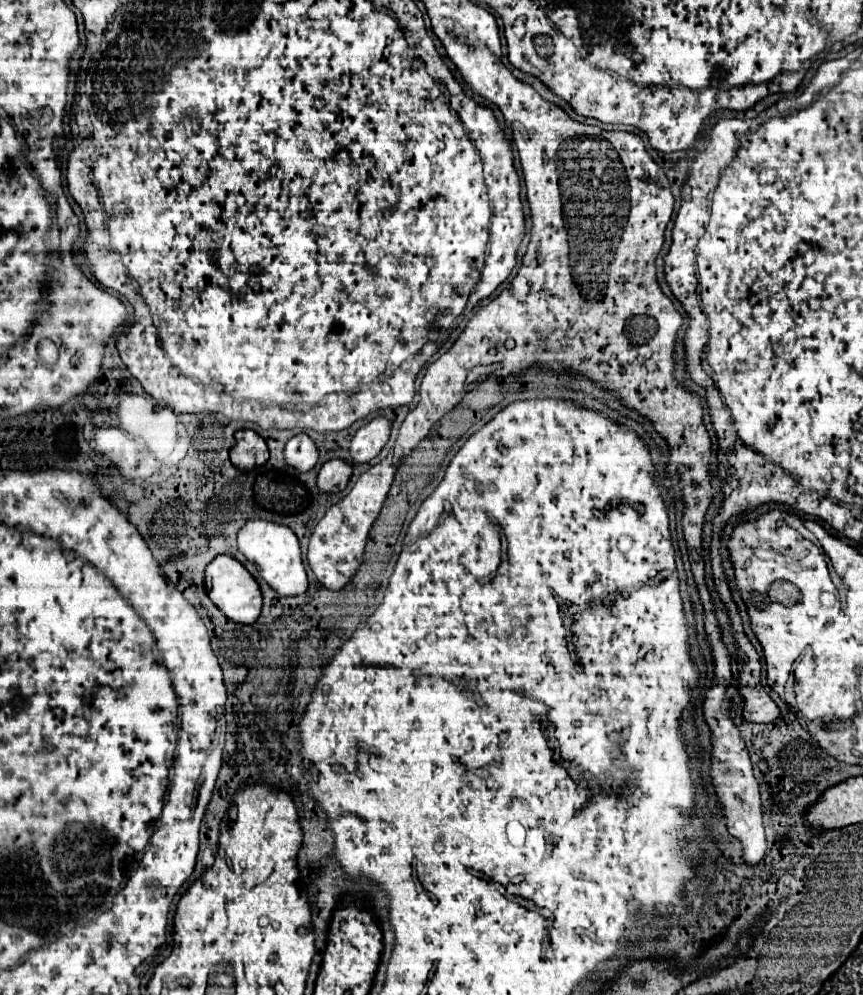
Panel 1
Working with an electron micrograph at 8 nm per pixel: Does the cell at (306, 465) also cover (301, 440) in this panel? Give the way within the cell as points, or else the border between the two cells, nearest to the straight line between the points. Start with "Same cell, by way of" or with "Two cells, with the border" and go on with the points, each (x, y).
Same cell, by way of (306, 454)

